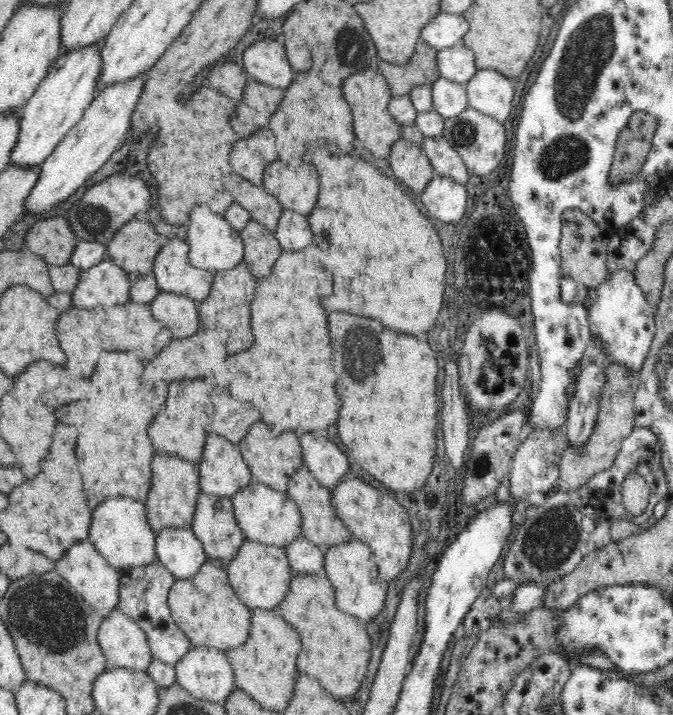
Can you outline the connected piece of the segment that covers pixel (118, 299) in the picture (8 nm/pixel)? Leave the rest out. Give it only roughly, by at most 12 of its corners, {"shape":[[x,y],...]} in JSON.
{"shape":[[105,259],[80,269],[71,292],[79,308],[130,301],[132,280]]}

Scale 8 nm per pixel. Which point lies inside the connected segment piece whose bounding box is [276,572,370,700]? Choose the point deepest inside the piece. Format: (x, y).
(335, 647)

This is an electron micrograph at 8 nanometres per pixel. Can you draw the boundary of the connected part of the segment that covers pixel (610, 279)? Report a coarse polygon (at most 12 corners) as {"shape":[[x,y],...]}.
{"shape":[[609,272],[591,298],[590,336],[609,362],[640,371],[656,308],[633,272]]}

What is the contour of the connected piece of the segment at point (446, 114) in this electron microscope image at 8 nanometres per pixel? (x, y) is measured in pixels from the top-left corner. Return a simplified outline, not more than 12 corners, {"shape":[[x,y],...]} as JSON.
{"shape":[[440,76],[433,110],[445,119],[469,107],[464,85]]}

